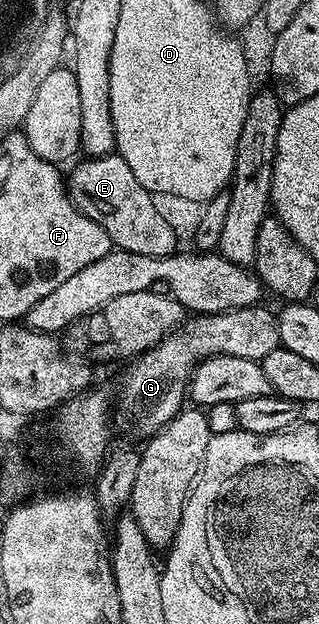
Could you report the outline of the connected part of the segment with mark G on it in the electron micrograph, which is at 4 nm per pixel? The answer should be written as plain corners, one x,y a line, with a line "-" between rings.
257,303
252,308
193,316
185,320
183,326
176,332
163,337
154,348
139,354
129,364
133,365
125,371
124,378
120,381
120,405
132,412
132,421
144,439
153,437
162,427
166,427
166,423
170,423
170,419
180,414
181,409
185,408
188,380
192,378
192,371
198,361
205,361
207,357
214,355
238,355
260,362
263,357
270,355
270,351
281,348
276,313
273,310
263,309
262,306
263,304

